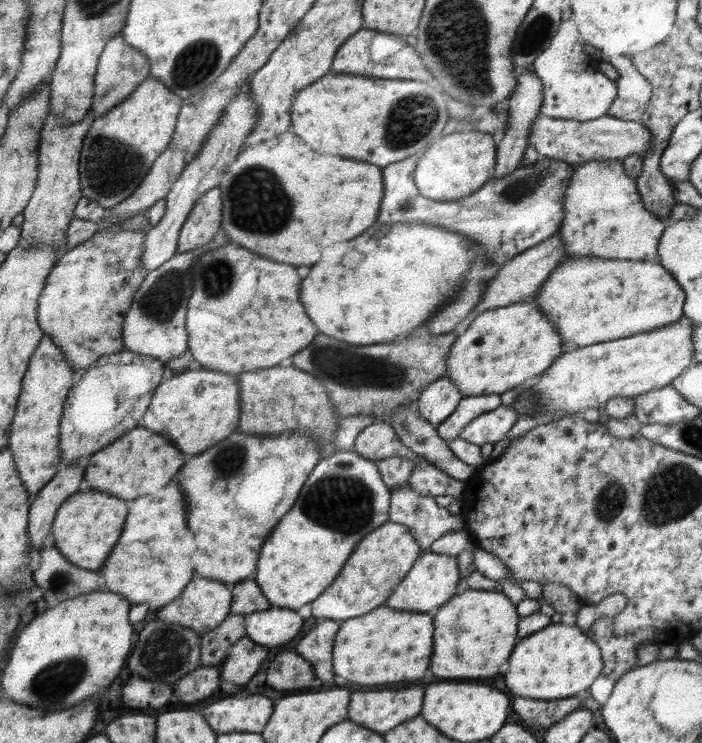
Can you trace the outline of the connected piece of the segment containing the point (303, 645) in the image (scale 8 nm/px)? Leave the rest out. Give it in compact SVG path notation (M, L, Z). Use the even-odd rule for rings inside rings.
M325 620L323 624L317 624L315 628L306 634L294 650L305 660L309 660L321 680L333 680L335 670L333 670L333 646L335 646L335 636L339 632L339 624L335 620Z

